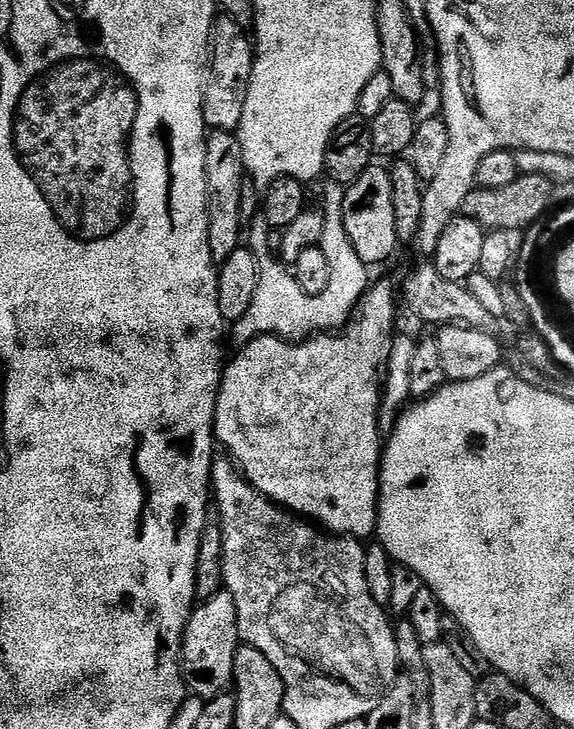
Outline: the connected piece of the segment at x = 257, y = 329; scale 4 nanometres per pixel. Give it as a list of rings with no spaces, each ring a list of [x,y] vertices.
[[[328,182],[325,185],[322,192],[324,224],[318,246],[329,259],[330,286],[326,286],[326,290],[317,296],[306,294],[306,290],[298,286],[291,271],[274,255],[273,245],[272,248],[268,245],[268,235],[270,235],[268,223],[263,214],[258,215],[247,229],[246,244],[256,256],[260,280],[250,308],[246,310],[246,314],[242,314],[240,320],[231,325],[230,340],[232,336],[236,346],[248,344],[256,336],[282,336],[286,340],[299,342],[309,336],[339,330],[352,319],[356,304],[368,291],[369,265],[364,264],[362,258],[358,258],[358,250],[354,250],[354,244],[346,232],[344,206],[347,189],[345,185],[335,182]]]

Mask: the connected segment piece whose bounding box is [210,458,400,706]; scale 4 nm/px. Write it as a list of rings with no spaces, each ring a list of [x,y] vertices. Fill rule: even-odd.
[[[213,459],[212,478],[210,481],[210,492],[214,497],[214,508],[220,511],[218,523],[222,534],[222,550],[224,551],[224,588],[234,598],[234,606],[238,610],[238,630],[240,639],[247,647],[254,650],[262,650],[266,658],[270,658],[270,664],[278,664],[278,652],[286,652],[288,656],[296,658],[298,662],[304,662],[304,666],[318,678],[326,678],[334,684],[340,684],[342,688],[350,690],[360,700],[370,700],[372,705],[378,706],[382,698],[388,693],[389,688],[397,683],[398,669],[400,667],[398,650],[395,642],[395,627],[393,621],[388,621],[389,613],[385,605],[374,602],[370,590],[366,586],[366,570],[364,569],[365,545],[359,539],[350,536],[337,536],[325,534],[315,523],[301,518],[287,508],[268,500],[255,486],[244,479],[231,459]]]

